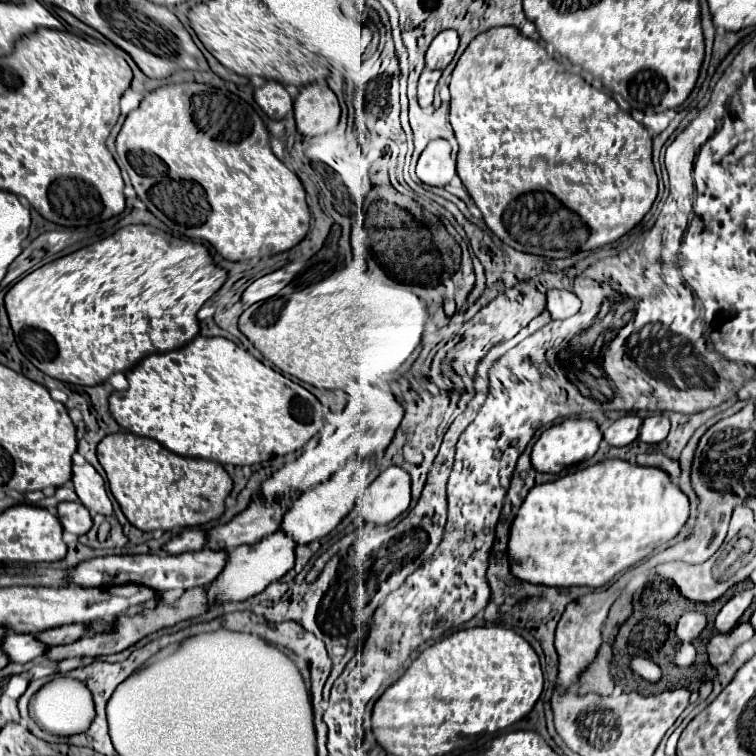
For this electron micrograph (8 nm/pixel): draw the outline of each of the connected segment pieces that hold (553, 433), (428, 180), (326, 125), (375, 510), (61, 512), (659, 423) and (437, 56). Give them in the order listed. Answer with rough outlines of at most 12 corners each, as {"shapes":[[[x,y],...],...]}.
{"shapes":[[[564,420],[532,448],[536,472],[558,474],[592,458],[602,432]],[[432,140],[418,158],[416,176],[446,186],[456,164],[446,140]],[[308,84],[294,100],[302,136],[336,128],[340,104],[328,86]],[[386,468],[360,496],[366,522],[388,524],[410,506],[410,476]],[[60,502],[58,520],[76,536],[92,528],[82,502]],[[662,414],[642,422],[638,440],[658,444],[670,432]],[[442,30],[426,52],[426,66],[444,70],[458,50],[456,30]]]}

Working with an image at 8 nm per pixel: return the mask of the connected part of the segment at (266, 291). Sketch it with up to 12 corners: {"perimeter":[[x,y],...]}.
{"perimeter":[[284,268],[254,280],[242,294],[244,304],[254,304],[278,294],[290,284]]}

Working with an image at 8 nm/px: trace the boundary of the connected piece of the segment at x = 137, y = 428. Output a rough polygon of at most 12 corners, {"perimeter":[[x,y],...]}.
{"perimeter":[[226,338],[150,354],[126,432],[258,464],[324,426],[314,394]]}

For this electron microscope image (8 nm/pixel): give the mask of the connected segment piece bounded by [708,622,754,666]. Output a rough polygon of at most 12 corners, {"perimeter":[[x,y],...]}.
{"perimeter":[[750,622],[708,642],[712,666],[728,662],[734,650],[754,636]]}

